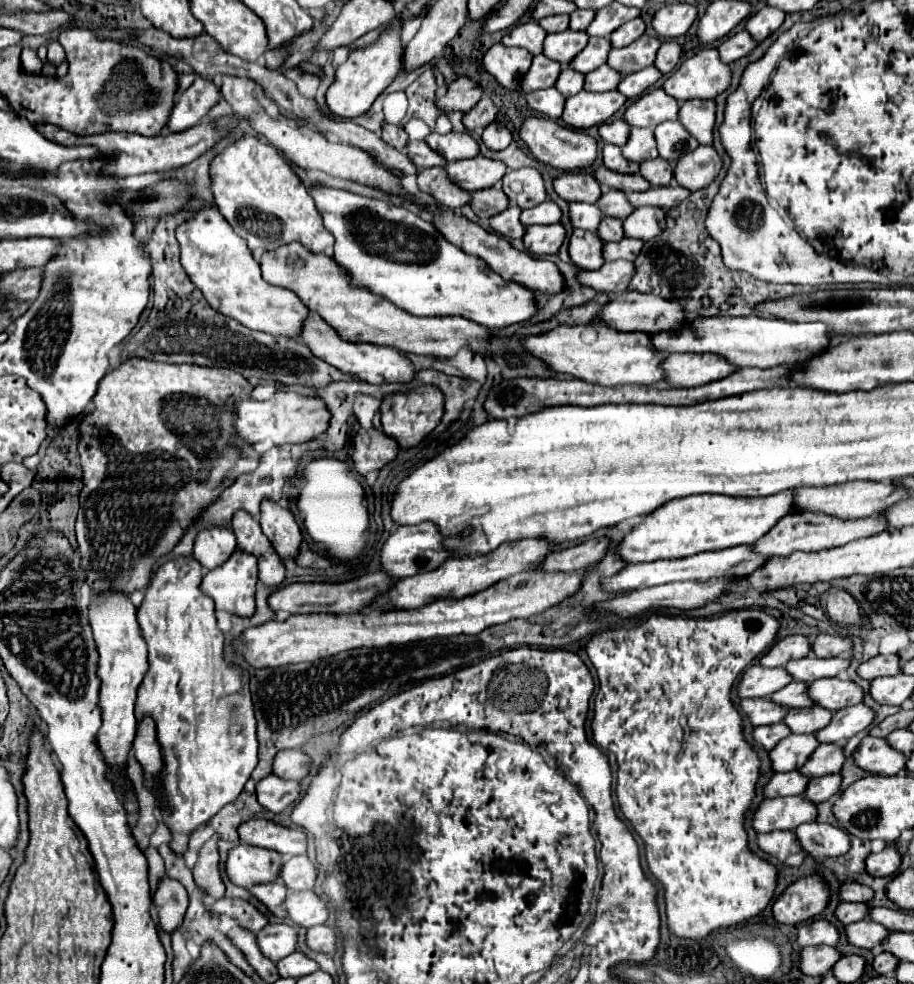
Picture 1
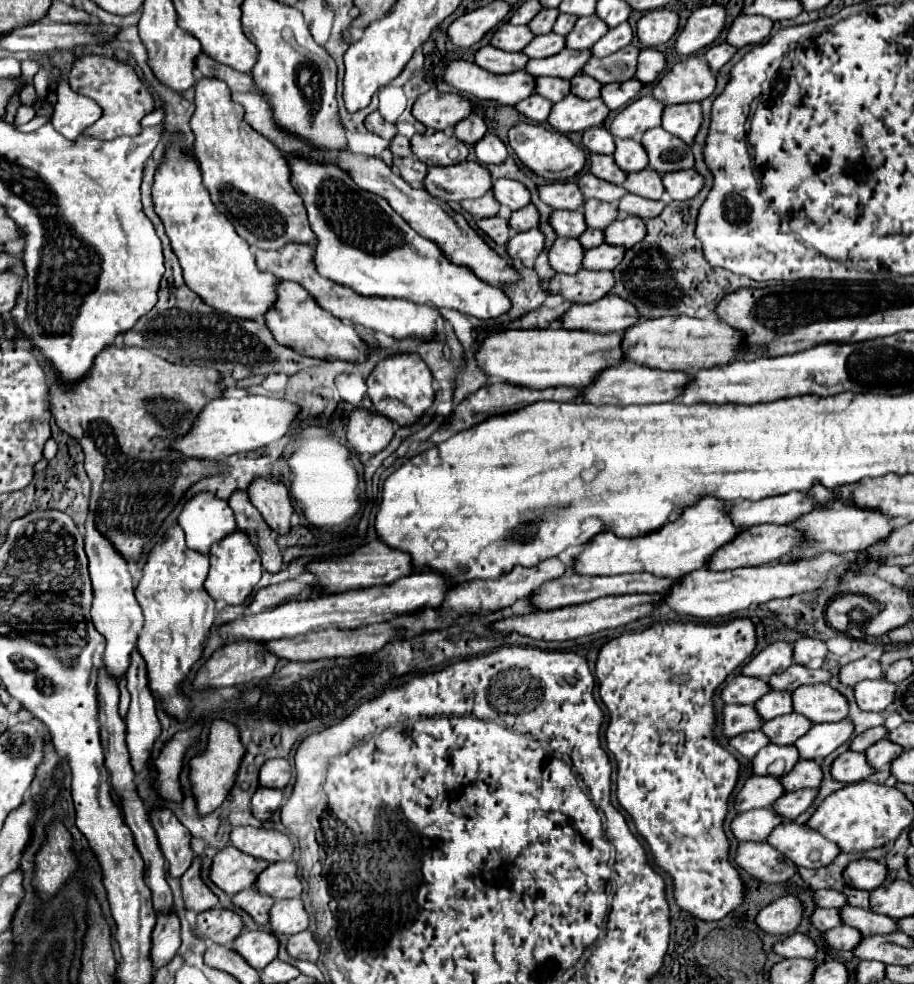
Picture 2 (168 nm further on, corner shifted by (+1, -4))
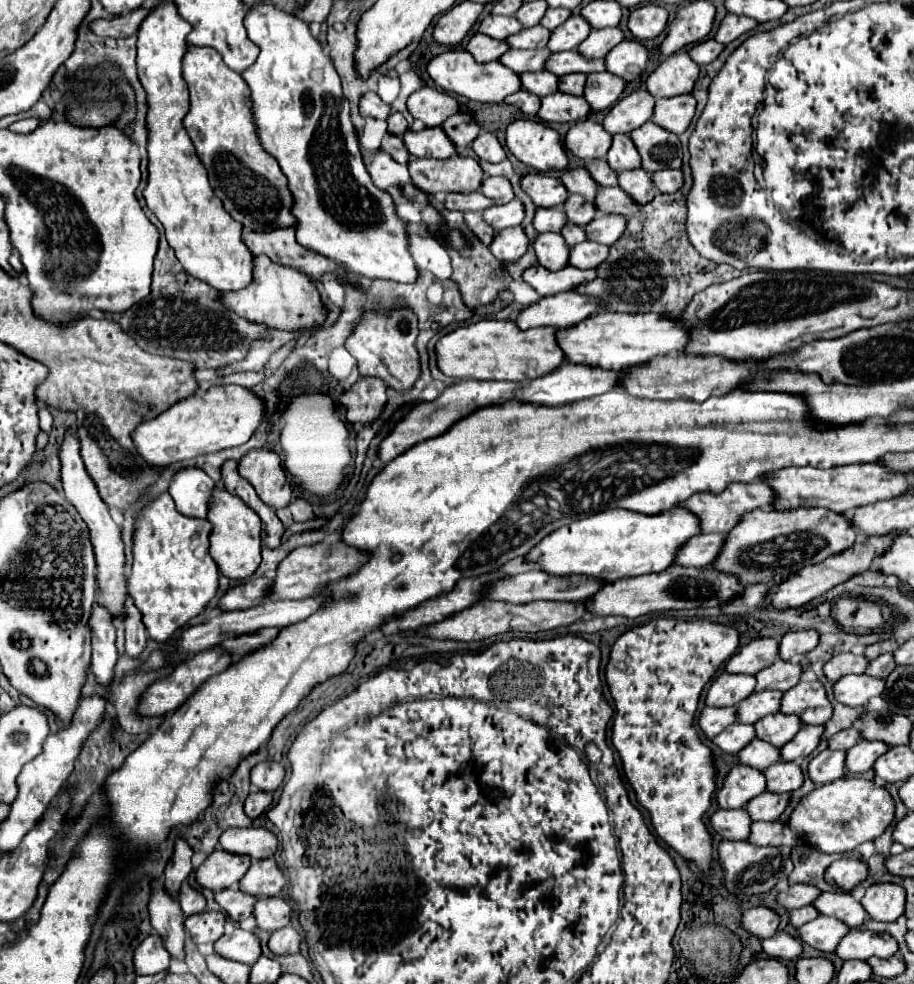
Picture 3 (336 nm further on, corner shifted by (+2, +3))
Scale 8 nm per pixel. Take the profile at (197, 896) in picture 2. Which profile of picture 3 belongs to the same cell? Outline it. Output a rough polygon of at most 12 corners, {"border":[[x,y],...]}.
{"border":[[184,887],[178,903],[184,915],[202,913],[206,899],[202,893]]}

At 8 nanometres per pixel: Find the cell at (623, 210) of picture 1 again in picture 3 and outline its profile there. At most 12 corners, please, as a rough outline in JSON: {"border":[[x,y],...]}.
{"border":[[570,195],[562,209],[566,219],[586,227],[596,209],[584,197]]}

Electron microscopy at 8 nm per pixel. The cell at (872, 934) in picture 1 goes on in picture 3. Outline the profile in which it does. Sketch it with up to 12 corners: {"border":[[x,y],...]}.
{"border":[[832,917],[798,927],[800,941],[832,953],[850,929]]}

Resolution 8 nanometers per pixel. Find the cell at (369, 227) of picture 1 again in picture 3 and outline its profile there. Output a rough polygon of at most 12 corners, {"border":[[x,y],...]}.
{"border":[[246,13],[242,73],[296,239],[412,283],[406,225],[362,163],[304,21]]}

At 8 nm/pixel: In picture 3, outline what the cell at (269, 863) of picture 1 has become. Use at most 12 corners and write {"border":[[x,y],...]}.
{"border":[[216,849],[196,869],[210,891],[236,885],[250,865]]}

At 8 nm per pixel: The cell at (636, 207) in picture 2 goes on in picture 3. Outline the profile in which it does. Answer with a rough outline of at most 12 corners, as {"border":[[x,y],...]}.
{"border":[[618,187],[598,189],[594,205],[602,213],[630,217],[634,201]]}

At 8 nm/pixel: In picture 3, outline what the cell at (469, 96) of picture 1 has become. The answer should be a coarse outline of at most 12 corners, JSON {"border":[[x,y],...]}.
{"border":[[424,85],[408,111],[436,127],[458,111],[448,93]]}

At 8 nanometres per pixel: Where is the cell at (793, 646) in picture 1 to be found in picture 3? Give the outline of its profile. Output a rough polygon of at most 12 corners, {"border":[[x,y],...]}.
{"border":[[754,639],[724,671],[756,675],[772,665],[776,639]]}

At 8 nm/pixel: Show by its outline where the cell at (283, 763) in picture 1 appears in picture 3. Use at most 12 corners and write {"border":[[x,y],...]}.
{"border":[[282,763],[256,765],[252,787],[274,793],[284,781]]}

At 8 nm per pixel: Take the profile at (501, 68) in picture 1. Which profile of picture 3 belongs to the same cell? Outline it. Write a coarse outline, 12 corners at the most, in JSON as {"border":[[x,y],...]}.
{"border":[[482,33],[470,37],[466,49],[480,63],[496,61],[508,51],[506,41]]}

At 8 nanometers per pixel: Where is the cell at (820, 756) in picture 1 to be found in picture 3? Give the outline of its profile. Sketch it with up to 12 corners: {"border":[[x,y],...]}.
{"border":[[796,763],[766,767],[768,793],[790,793],[804,781]]}

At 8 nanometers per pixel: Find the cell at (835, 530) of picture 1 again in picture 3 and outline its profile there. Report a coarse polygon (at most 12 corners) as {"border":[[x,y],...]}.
{"border":[[700,533],[678,549],[674,563],[708,567],[724,535]]}

